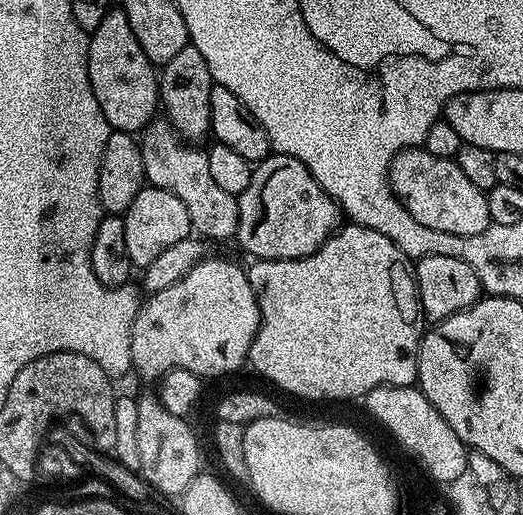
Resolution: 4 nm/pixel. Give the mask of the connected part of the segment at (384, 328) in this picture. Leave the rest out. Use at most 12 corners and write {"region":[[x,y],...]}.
{"region":[[347,222],[248,267],[249,366],[302,399],[418,381],[412,260]]}

